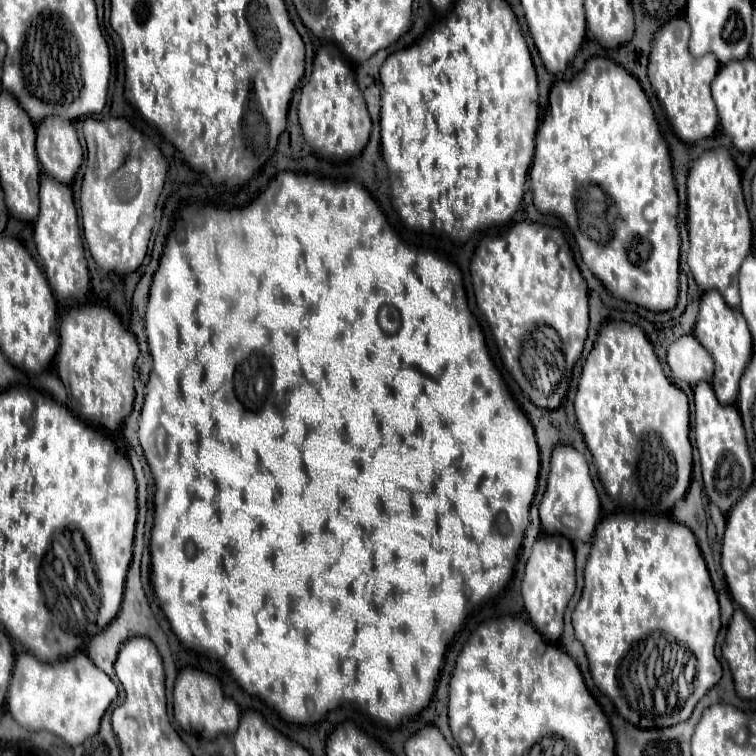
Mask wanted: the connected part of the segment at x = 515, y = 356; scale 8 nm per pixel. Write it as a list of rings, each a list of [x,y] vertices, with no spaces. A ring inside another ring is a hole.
[[[517,222],[509,230],[487,236],[475,250],[475,256],[471,260],[471,278],[473,278],[473,290],[477,298],[477,306],[485,320],[489,322],[489,328],[495,336],[497,348],[501,352],[501,358],[511,372],[511,376],[521,386],[523,394],[531,398],[541,408],[555,410],[561,406],[569,380],[573,364],[579,360],[583,352],[583,344],[587,338],[587,326],[589,326],[589,290],[587,282],[583,280],[573,252],[559,228],[543,226],[539,222]],[[533,364],[557,364],[557,370],[561,370],[561,378],[557,378],[557,386],[545,394],[545,390],[537,390],[533,382],[529,382],[529,374],[525,374],[525,366]]]

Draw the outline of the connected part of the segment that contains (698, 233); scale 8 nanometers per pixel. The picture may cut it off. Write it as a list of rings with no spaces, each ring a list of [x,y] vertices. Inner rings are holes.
[[[725,146],[707,150],[693,162],[687,178],[687,214],[691,244],[687,262],[697,286],[701,290],[719,290],[725,302],[737,308],[737,272],[743,258],[751,252],[751,220],[745,206],[737,164]]]

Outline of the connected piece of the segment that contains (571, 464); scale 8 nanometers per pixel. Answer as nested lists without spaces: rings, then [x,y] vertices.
[[[557,444],[553,448],[547,490],[539,504],[539,516],[541,516],[541,526],[547,534],[561,532],[573,542],[575,540],[587,542],[595,530],[595,524],[599,518],[599,496],[593,486],[585,456],[577,452],[573,446]]]

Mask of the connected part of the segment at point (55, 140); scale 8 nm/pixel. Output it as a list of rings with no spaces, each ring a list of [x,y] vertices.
[[[45,118],[37,126],[37,156],[45,174],[61,184],[71,184],[83,160],[73,124],[63,118]]]

